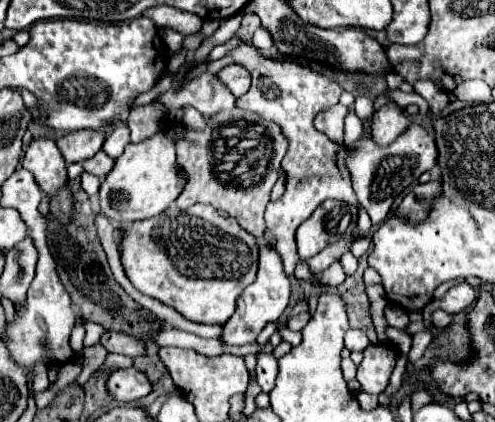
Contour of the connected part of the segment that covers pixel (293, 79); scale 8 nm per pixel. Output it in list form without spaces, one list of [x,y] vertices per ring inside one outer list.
[[[240,42],[226,56],[207,63],[205,71],[215,75],[230,64],[244,64],[244,68],[248,68],[248,72],[252,74],[252,86],[250,86],[248,94],[238,98],[238,106],[244,110],[258,112],[266,120],[280,124],[282,132],[288,136],[288,142],[290,142],[290,148],[282,162],[282,170],[288,174],[286,192],[276,202],[268,204],[266,226],[278,240],[276,250],[282,258],[284,272],[288,276],[292,276],[294,266],[300,260],[298,252],[296,252],[296,240],[294,240],[296,228],[306,218],[310,218],[312,212],[326,198],[334,198],[334,200],[358,206],[358,200],[352,190],[350,172],[344,164],[348,150],[342,150],[344,146],[328,140],[328,136],[318,132],[312,124],[316,112],[326,110],[339,103],[342,86],[308,66],[300,66],[300,64],[292,62],[290,58],[266,58],[252,44],[246,44],[246,42]]]

